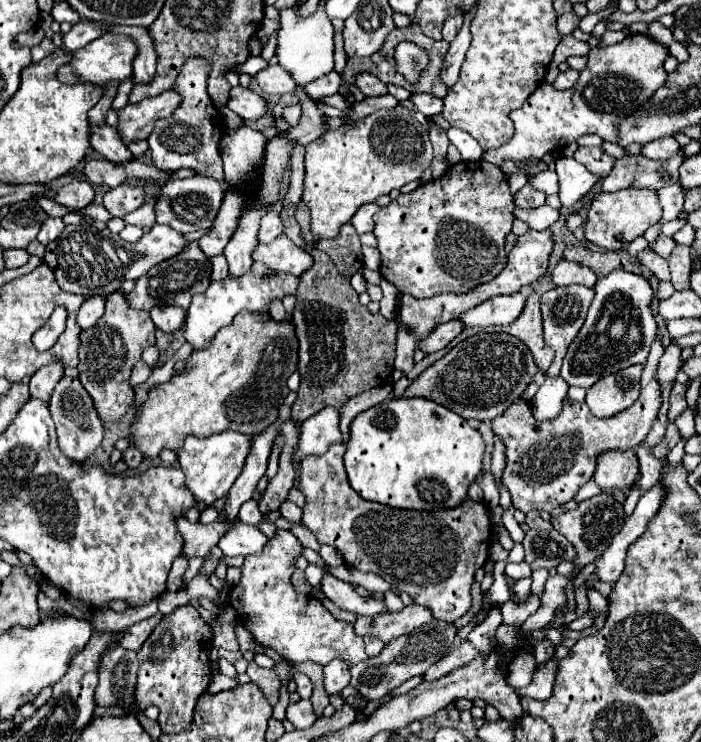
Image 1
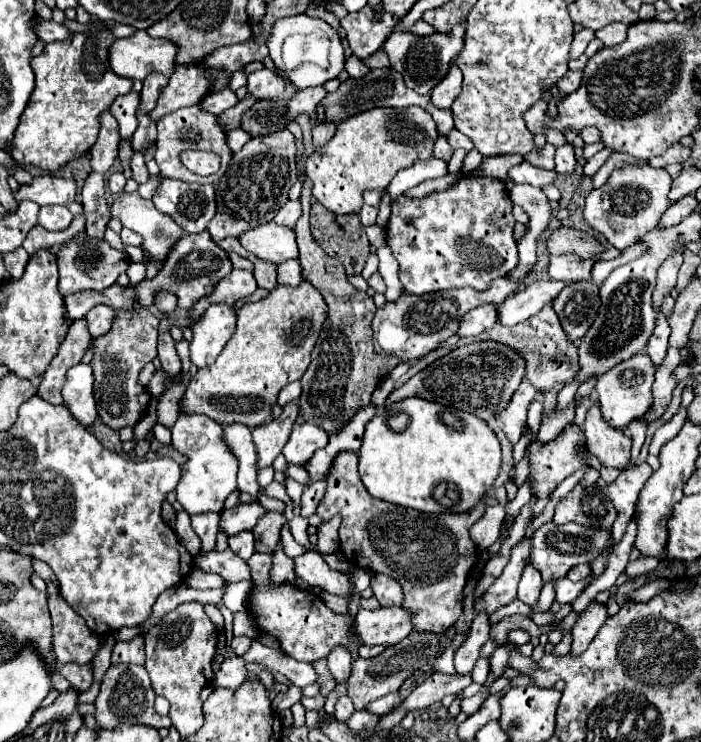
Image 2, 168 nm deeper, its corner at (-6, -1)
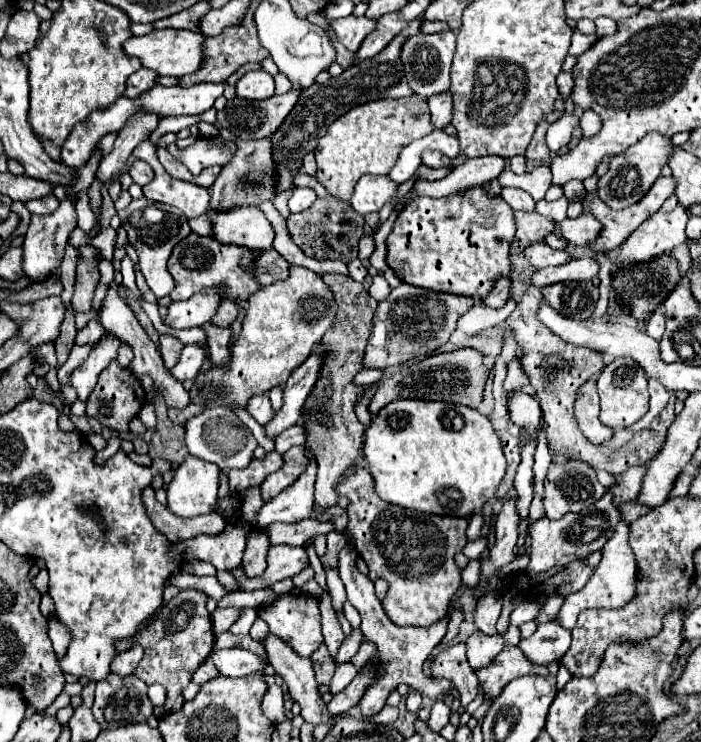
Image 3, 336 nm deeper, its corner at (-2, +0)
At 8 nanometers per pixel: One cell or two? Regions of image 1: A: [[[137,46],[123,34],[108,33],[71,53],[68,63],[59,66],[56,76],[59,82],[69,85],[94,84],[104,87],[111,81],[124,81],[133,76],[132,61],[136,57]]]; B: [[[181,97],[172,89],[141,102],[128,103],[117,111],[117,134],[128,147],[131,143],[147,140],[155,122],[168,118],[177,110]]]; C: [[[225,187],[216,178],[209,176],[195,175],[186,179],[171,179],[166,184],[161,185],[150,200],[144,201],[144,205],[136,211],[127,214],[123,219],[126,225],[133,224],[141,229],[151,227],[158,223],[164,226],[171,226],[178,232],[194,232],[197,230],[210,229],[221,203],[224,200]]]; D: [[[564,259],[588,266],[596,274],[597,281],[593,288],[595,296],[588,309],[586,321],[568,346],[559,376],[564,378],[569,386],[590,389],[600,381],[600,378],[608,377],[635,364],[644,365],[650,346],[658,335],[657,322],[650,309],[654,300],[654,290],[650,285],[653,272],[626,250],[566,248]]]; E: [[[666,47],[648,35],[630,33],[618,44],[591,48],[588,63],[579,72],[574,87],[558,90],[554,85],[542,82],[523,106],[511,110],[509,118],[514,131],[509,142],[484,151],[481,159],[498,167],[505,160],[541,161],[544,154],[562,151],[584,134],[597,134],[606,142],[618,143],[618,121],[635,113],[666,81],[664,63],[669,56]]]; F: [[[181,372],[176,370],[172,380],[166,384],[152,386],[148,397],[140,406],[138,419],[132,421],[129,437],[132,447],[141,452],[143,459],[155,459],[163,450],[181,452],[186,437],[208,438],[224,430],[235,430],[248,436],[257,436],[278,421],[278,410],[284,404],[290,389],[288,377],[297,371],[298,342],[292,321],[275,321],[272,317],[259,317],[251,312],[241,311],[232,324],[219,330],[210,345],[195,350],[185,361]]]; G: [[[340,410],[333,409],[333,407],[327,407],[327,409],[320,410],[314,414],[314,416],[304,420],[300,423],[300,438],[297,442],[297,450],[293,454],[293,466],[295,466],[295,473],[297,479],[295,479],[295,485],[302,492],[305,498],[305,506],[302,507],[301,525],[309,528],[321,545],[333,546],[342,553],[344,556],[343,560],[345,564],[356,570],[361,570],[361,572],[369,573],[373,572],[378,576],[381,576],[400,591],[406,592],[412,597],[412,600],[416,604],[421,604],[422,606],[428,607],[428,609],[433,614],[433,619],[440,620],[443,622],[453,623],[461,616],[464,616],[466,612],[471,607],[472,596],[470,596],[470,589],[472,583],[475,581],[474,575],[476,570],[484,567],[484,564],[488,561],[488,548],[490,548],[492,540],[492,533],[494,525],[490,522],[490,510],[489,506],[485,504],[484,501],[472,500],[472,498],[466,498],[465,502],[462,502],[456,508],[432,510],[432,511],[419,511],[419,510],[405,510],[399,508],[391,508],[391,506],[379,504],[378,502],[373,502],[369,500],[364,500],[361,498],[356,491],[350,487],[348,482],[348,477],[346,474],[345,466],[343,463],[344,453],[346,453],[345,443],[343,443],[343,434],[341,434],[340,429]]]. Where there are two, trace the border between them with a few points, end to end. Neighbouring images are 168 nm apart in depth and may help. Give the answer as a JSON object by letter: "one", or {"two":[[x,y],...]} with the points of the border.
{"A":"one","B":"one","C":{"two":[[161,187],[154,205],[154,219],[156,222]]},"D":{"two":[[597,279],[605,276],[613,269],[623,269],[642,275],[649,282]]},"E":"one","F":"one","G":{"two":[[342,443],[332,443],[321,453],[305,456],[298,463],[299,475],[296,486]]}}

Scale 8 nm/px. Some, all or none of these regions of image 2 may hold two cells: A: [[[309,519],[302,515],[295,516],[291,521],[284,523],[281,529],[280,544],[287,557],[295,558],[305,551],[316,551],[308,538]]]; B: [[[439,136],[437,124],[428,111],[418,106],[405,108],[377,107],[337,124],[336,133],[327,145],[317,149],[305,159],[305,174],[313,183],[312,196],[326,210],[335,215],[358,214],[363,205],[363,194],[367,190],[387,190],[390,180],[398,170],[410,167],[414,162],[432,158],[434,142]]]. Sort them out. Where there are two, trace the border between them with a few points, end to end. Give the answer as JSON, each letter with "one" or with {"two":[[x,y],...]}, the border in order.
{"A":{"two":[[288,523],[287,526],[293,538],[307,549]]},"B":"one"}

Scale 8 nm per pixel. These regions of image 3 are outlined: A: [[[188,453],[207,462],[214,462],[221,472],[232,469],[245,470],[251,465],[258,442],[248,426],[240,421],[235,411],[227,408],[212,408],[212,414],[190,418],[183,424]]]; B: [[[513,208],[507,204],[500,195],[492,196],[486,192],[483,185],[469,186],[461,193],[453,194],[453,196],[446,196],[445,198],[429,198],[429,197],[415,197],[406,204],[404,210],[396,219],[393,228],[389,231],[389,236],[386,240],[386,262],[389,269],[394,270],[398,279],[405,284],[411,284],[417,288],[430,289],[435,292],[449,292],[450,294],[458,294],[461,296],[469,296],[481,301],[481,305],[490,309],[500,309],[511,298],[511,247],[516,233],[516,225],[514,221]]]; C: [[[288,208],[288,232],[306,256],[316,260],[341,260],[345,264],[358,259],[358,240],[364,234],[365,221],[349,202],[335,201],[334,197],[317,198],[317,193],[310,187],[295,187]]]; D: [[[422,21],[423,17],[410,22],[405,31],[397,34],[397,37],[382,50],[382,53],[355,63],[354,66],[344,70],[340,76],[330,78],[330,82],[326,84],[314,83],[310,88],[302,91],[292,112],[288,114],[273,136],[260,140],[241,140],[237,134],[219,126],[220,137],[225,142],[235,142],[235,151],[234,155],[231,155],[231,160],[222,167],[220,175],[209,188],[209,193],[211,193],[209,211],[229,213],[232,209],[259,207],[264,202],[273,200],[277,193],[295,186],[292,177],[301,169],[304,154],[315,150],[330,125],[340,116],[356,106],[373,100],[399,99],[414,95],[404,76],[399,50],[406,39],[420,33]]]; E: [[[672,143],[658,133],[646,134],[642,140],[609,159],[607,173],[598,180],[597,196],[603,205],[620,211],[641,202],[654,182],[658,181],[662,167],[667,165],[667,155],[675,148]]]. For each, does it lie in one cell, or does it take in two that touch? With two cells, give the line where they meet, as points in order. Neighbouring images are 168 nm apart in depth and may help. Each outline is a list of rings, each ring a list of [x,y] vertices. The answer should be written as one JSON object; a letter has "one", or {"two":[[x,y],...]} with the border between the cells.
{"A":"one","B":{"two":[[507,277],[500,277],[493,284],[489,292],[479,299]]},"C":{"two":[[317,199],[301,211],[290,213]]},"D":{"two":[[270,137],[273,158],[277,164],[277,192]]},"E":"one"}

